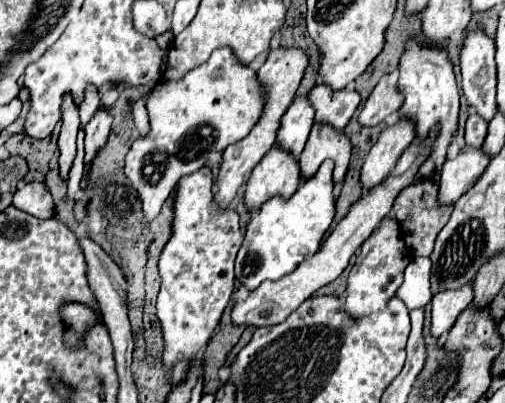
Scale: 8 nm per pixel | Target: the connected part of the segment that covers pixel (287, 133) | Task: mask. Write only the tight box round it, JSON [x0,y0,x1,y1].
[276,97,314,157]

